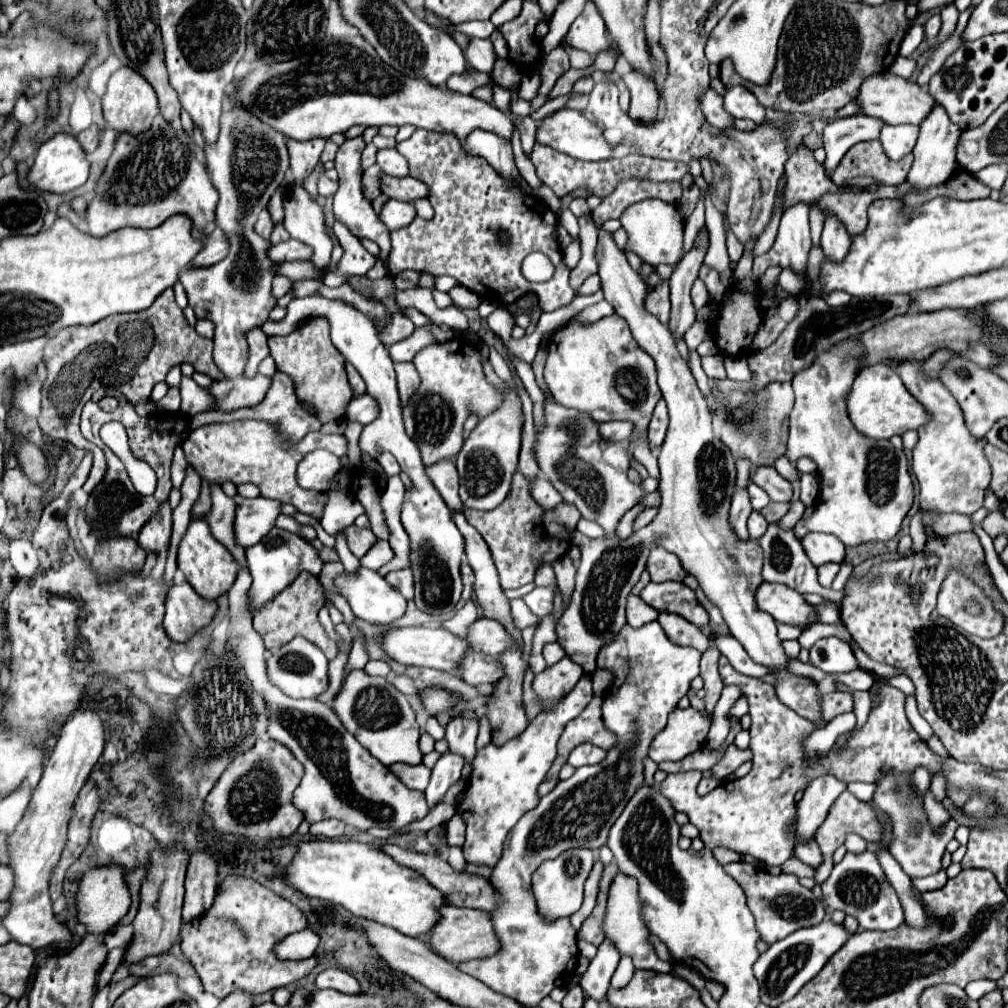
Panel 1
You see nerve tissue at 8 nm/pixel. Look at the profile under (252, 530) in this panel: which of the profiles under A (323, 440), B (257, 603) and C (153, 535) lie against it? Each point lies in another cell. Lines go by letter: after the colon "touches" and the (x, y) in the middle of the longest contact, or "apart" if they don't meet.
A: touches (271, 498)
B: touches (260, 540)
C: apart

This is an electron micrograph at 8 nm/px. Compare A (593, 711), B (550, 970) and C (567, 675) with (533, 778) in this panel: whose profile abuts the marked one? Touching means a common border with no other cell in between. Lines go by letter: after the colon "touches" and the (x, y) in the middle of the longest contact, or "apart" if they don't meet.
A: touches (557, 743)
B: touches (511, 828)
C: touches (565, 693)

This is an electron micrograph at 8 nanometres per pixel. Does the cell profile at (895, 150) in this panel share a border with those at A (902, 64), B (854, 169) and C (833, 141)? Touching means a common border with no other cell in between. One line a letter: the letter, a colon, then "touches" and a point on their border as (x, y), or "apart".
A: apart
B: touches (888, 156)
C: touches (879, 131)

